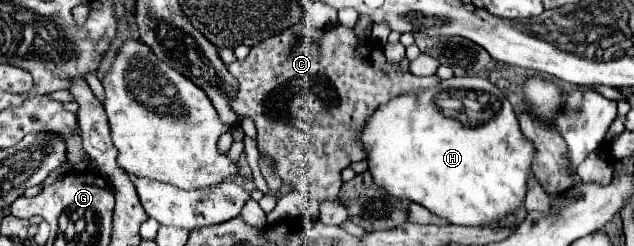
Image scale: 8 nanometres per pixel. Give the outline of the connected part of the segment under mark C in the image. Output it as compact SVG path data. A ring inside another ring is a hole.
M339 23L327 31L311 33L297 33L295 27L285 29L283 33L251 47L251 53L243 61L233 61L227 69L239 81L239 95L233 101L233 109L255 123L259 151L275 159L275 171L283 183L291 183L297 191L307 195L307 211L313 219L319 217L321 201L339 201L337 193L343 183L341 171L353 161L365 159L367 149L359 141L359 133L363 131L367 117L395 95L417 95L419 91L441 83L437 75L417 77L413 73L403 73L399 65L391 65L381 51L369 51L351 29L345 29Z

